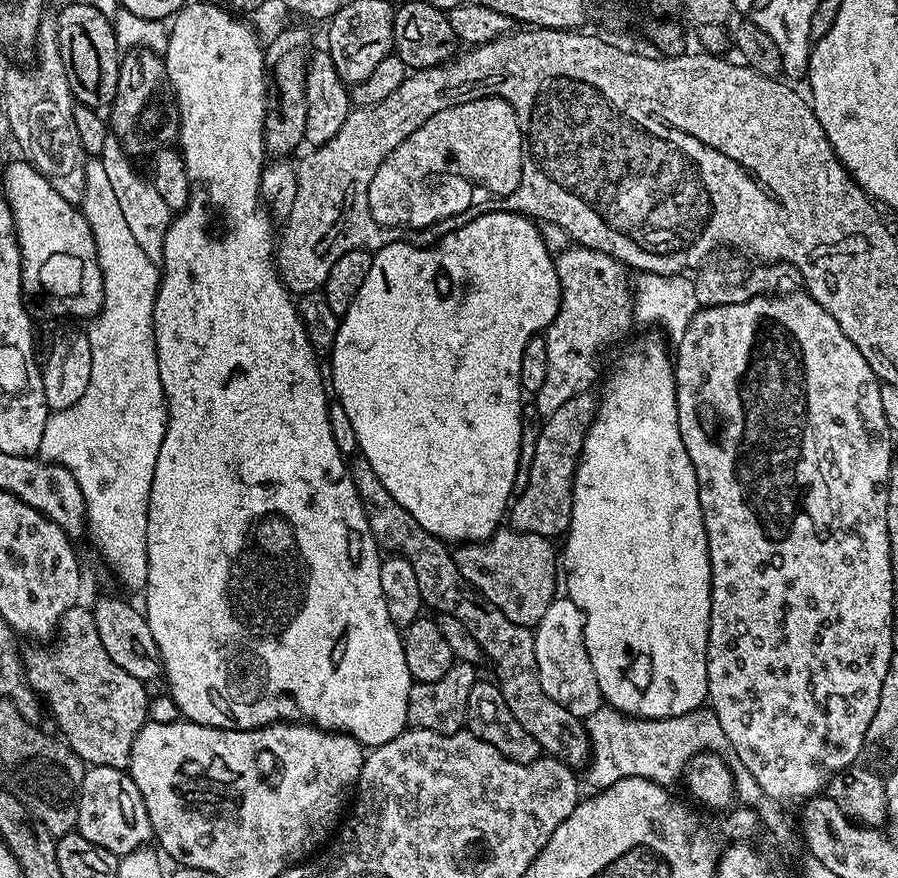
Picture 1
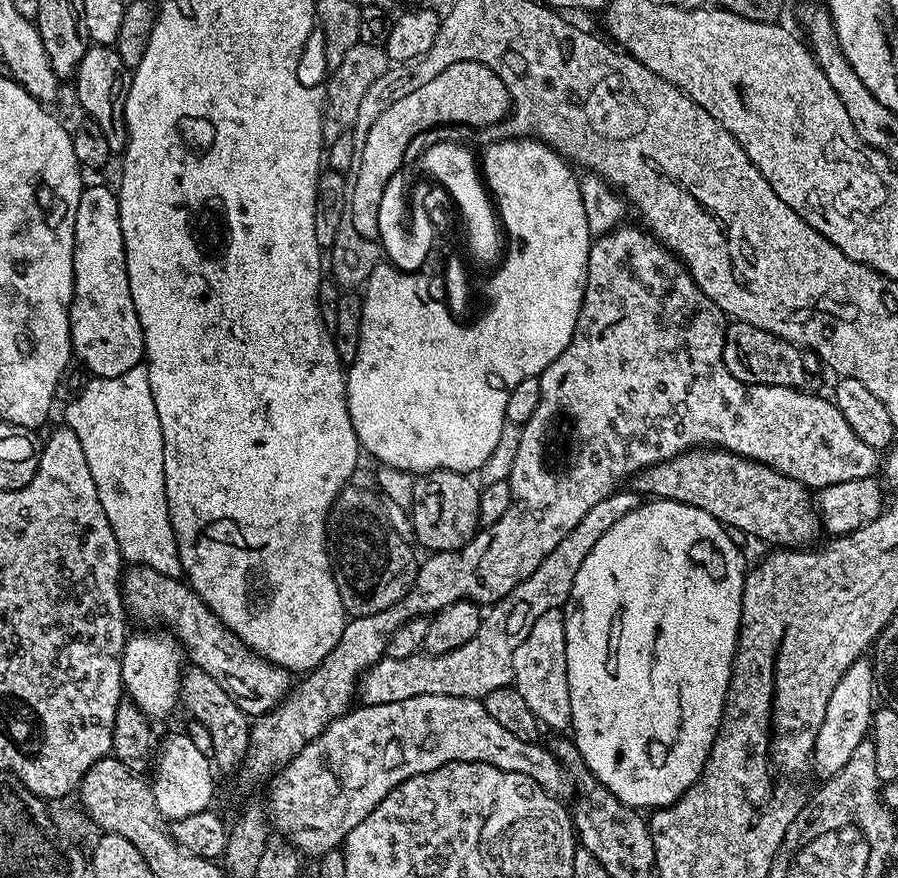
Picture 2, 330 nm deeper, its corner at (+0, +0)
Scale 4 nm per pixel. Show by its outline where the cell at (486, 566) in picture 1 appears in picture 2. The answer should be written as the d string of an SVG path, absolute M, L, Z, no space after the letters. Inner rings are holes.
M440 470L417 475L412 484L410 513L415 543L429 553L453 552L470 543L481 527L479 496L481 489L471 475Z

